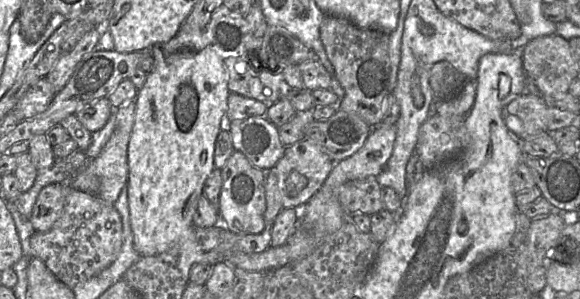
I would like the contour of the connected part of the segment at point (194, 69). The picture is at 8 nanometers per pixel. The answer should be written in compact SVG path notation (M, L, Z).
M205 28L201 32L177 33L171 40L151 48L154 58L153 69L147 74L144 85L138 90L135 98L134 125L128 144L128 206L129 220L133 234L133 246L140 256L153 256L169 249L174 242L193 224L193 215L200 196L203 194L204 183L214 167L215 142L219 132L226 126L226 112L230 91L227 82L227 69L224 60L213 50L205 38Z

